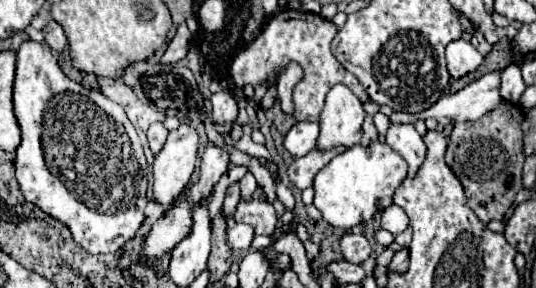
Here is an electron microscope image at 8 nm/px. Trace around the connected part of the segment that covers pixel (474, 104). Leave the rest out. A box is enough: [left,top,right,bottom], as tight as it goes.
[391,72,501,126]

